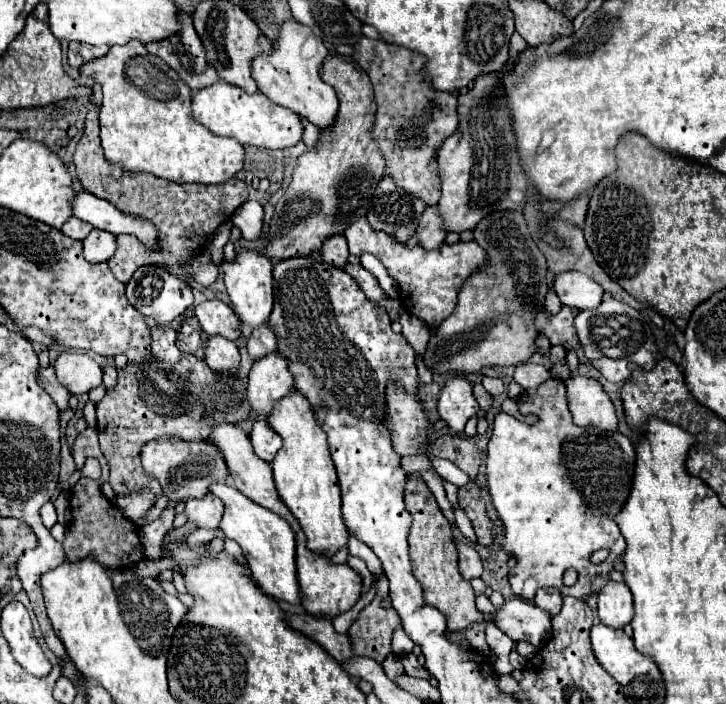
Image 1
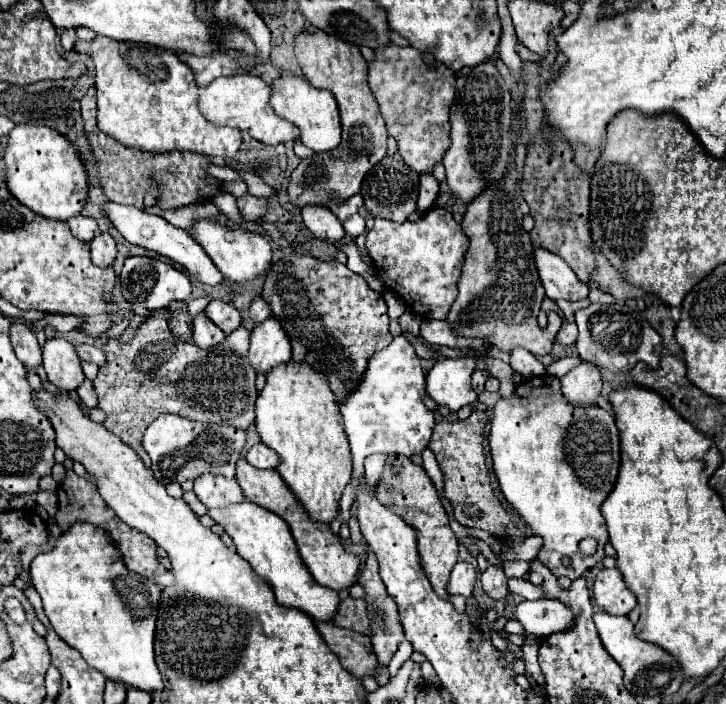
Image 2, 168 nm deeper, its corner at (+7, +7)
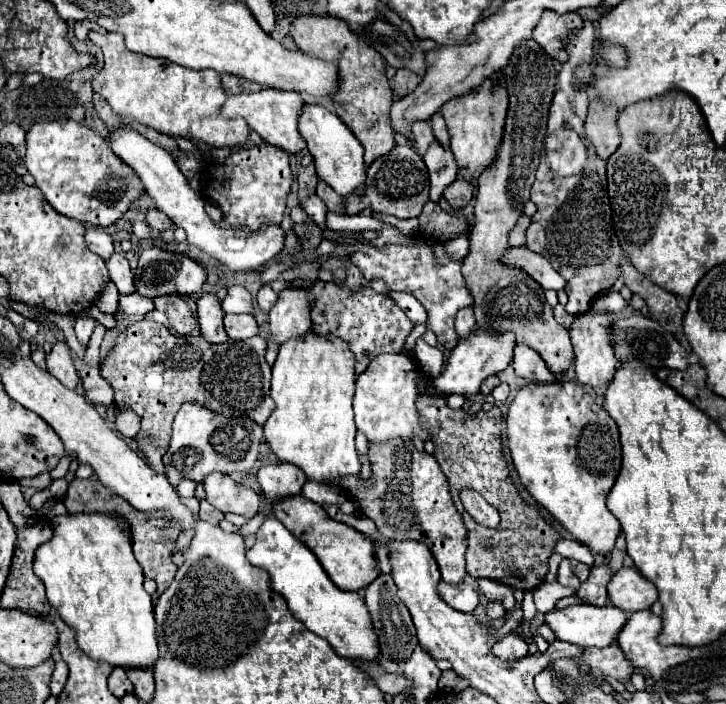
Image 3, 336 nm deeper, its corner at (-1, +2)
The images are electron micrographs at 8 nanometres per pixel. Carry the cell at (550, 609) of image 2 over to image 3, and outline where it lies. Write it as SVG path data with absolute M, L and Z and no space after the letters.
M576 604L576 606L566 606L560 610L552 610L546 614L546 624L556 632L558 640L580 644L580 646L610 646L616 644L616 634L620 634L620 626L628 620L628 614L624 614L620 608L608 604L608 606L592 606L592 604Z

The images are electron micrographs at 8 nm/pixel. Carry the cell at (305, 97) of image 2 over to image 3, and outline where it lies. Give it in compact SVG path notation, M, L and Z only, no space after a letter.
M304 106L298 122L298 130L302 138L308 142L308 152L314 158L316 174L320 180L324 180L328 186L332 186L340 196L348 194L364 194L364 182L366 182L366 164L362 160L362 144L356 140L356 136L348 130L348 126L332 112L328 112L324 106Z

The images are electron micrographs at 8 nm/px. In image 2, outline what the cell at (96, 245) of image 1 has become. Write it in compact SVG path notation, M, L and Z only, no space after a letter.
M100 233L90 241L90 259L94 265L112 265L116 257L116 245L110 233Z

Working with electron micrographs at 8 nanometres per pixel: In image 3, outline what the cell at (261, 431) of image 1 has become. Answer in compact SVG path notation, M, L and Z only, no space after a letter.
M274 462L258 470L258 482L262 486L264 496L274 504L284 498L302 494L306 478L298 466L288 462Z

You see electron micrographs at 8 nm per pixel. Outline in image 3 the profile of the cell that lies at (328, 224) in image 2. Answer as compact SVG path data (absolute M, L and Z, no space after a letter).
M314 194L314 196L308 196L306 200L300 202L300 206L304 208L304 212L324 230L324 218L326 218L326 204Z

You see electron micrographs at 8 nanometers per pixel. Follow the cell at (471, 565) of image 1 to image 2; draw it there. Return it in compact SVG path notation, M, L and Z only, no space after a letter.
M458 561L454 565L454 569L452 569L448 591L464 595L468 599L468 603L474 605L474 599L472 599L474 583L476 583L476 569L474 569L474 565L468 563L468 561Z

